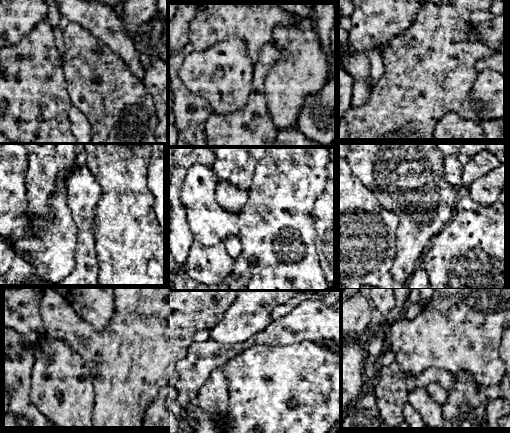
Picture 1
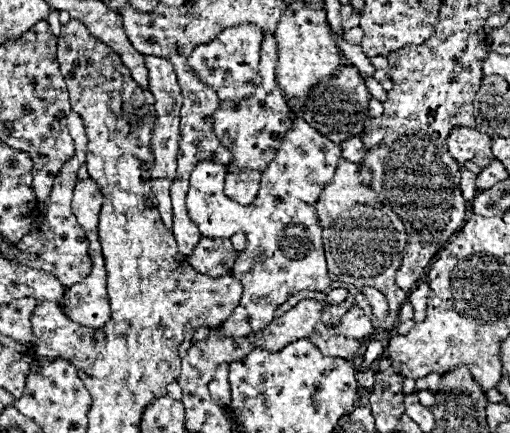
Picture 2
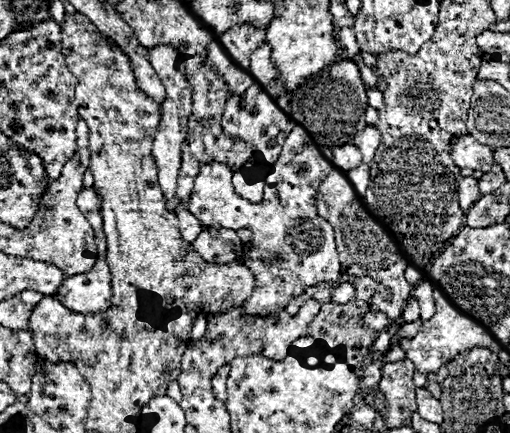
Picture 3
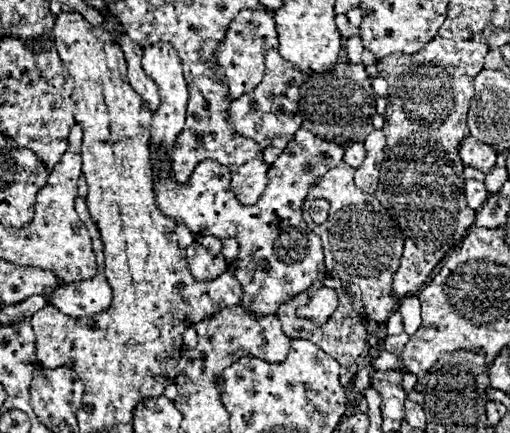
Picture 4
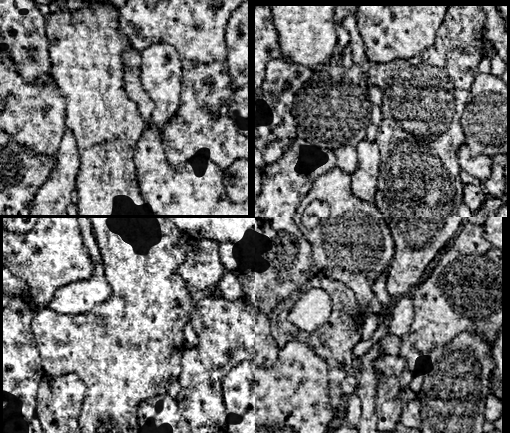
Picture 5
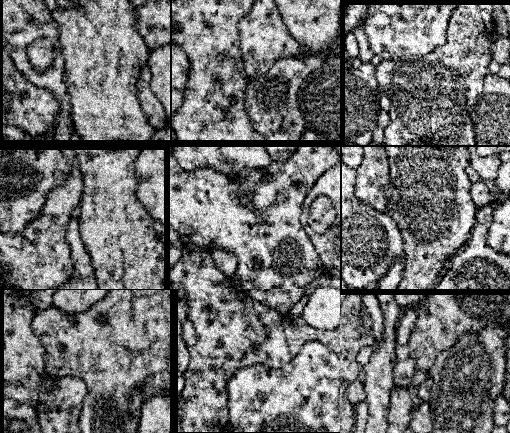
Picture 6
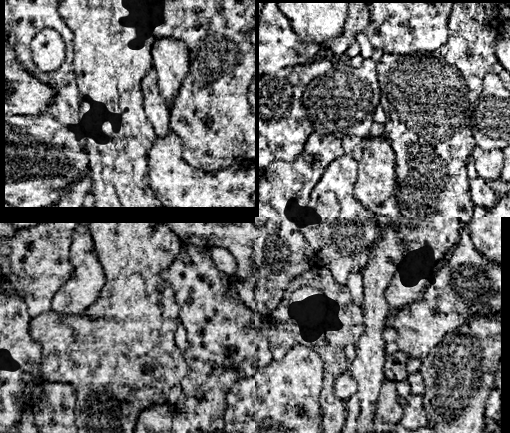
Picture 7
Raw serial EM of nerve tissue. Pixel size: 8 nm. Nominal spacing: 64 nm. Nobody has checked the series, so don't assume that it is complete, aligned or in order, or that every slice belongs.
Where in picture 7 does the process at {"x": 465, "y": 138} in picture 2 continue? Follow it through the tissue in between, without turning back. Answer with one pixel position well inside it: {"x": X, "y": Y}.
{"x": 488, "y": 164}

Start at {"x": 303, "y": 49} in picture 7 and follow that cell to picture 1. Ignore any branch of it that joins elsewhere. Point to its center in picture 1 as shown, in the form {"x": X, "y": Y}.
{"x": 223, "y": 75}

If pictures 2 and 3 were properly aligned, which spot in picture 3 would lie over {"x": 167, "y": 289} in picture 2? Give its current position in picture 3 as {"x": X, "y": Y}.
{"x": 172, "y": 276}

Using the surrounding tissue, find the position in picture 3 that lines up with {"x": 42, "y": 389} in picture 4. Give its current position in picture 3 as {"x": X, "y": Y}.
{"x": 47, "y": 390}

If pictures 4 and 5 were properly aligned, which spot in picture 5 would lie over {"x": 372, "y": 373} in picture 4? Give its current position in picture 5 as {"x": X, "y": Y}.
{"x": 364, "y": 374}

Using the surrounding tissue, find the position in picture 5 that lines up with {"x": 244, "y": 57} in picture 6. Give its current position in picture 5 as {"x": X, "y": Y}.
{"x": 235, "y": 59}

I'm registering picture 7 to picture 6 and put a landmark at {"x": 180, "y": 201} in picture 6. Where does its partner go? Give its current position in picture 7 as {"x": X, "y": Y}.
{"x": 183, "y": 190}

